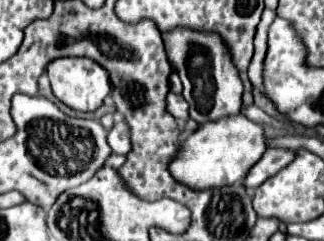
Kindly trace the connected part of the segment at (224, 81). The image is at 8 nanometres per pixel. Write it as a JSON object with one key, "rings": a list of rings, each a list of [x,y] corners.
{"rings":[[[173,28],[161,32],[165,54],[183,82],[183,96],[189,102],[189,114],[195,122],[203,124],[223,116],[237,114],[241,110],[243,82],[233,64],[229,46],[217,32],[201,32],[193,28]]]}

